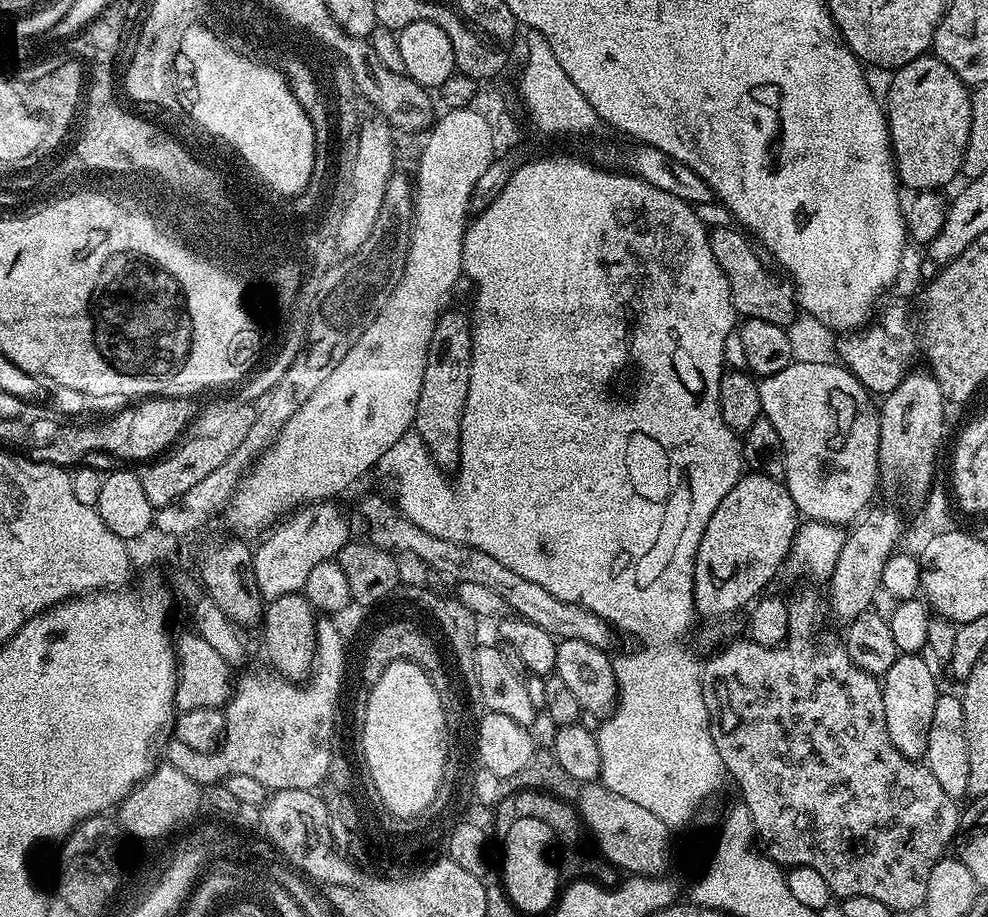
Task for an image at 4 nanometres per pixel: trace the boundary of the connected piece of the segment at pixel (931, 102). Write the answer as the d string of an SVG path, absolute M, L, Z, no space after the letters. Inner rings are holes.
M925 54L914 58L906 66L893 71L893 80L886 93L886 115L888 118L888 136L892 140L892 158L896 162L896 174L901 185L912 188L913 193L944 190L944 187L964 167L964 155L970 138L972 121L972 97L969 85L963 84L935 54Z

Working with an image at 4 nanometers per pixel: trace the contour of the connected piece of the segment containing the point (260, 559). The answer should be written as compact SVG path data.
M317 502L301 507L281 519L269 532L272 533L260 545L255 545L252 554L254 578L265 601L300 592L306 582L306 574L310 574L318 562L335 560L342 546L350 540L348 520L336 502Z

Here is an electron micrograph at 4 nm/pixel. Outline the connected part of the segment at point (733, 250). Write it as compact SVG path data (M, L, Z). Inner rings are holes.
M713 227L710 232L714 258L718 262L718 266L722 266L722 270L730 282L732 305L741 317L749 320L762 318L766 322L774 322L774 326L787 329L788 323L795 318L796 312L798 313L796 290L792 287L792 281L781 278L775 284L771 274L768 273L767 266L760 261L761 253L759 251L756 253L752 249L753 241L743 231L732 228Z

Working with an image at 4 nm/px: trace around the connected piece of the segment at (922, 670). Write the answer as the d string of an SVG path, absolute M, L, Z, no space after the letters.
M920 654L897 655L896 661L882 676L882 706L886 706L886 730L894 746L898 746L900 753L909 756L911 760L919 761L926 754L926 738L930 738L930 721L934 719L934 702L938 695L936 676L937 673L928 665L927 659Z

